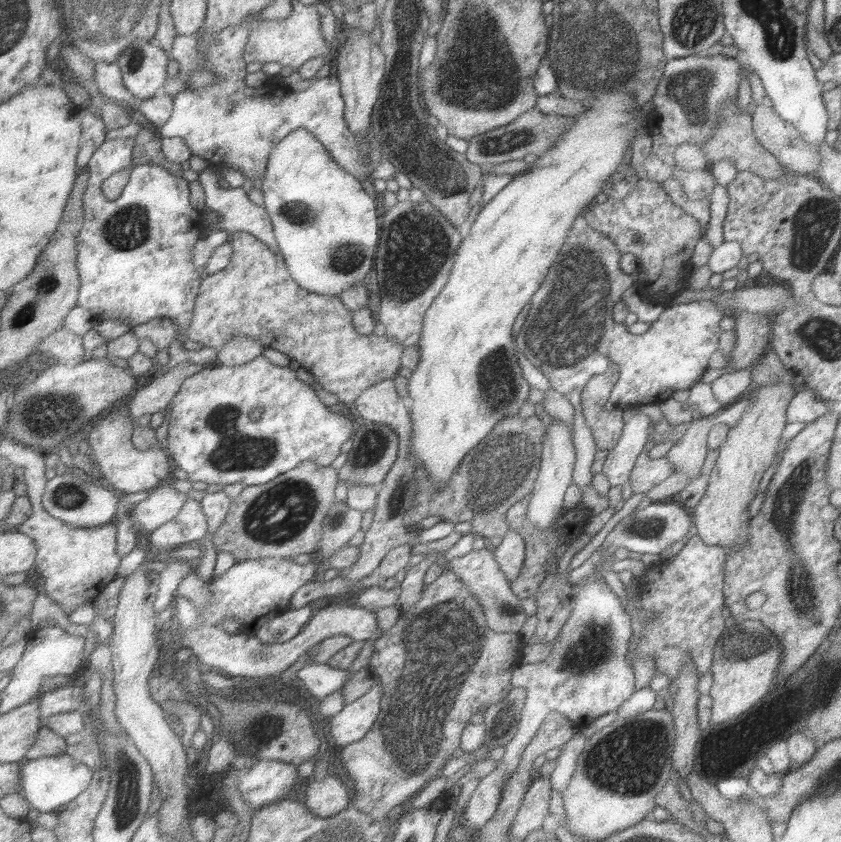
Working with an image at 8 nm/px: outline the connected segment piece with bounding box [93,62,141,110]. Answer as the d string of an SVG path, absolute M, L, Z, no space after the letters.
M93 62L95 64L95 84L99 86L99 92L105 96L105 100L119 102L129 110L139 108L141 98L135 94L129 94L131 90L125 86L123 70L119 64L113 62Z

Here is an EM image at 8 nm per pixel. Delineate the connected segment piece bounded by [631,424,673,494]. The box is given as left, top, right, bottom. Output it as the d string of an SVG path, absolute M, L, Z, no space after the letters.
M651 424L649 432L647 432L647 442L645 442L645 452L639 456L639 462L633 470L633 490L635 494L647 494L653 486L661 484L663 480L667 480L673 474L673 466L669 464L667 458L657 458L657 460L649 460L649 450L655 446L655 424Z

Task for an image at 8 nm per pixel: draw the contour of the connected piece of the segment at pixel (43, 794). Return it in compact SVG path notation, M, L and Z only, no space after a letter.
M69 754L43 756L43 758L37 758L37 760L27 760L25 768L21 772L25 796L27 796L29 804L33 806L33 810L37 810L41 814L43 812L57 812L65 804L81 798L81 794L85 794L85 790L89 790L95 774L97 774L95 768L87 766L85 762L81 762L81 760L77 760Z

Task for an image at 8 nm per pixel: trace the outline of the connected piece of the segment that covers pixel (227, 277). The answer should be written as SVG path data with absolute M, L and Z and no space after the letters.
M235 232L231 236L231 242L235 246L233 262L225 270L207 276L203 282L189 332L191 342L203 344L203 348L213 348L221 354L233 338L257 340L265 348L273 348L291 356L291 362L297 362L301 368L311 372L325 392L333 392L343 404L351 408L367 390L379 386L383 380L395 380L399 376L399 370L405 362L405 346L401 342L391 340L387 336L363 336L361 332L357 332L357 328L353 326L355 314L349 308L345 308L341 298L319 296L305 290L293 278L285 254L271 250L271 246L255 234Z

